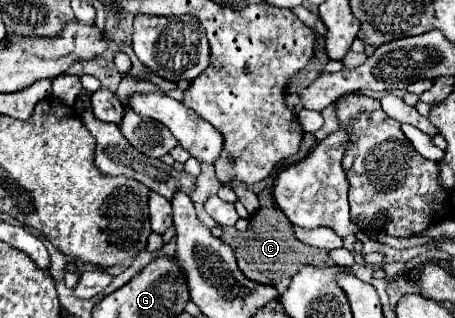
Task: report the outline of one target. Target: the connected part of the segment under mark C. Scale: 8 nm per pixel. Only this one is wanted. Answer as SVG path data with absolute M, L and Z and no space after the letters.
M261 195L261 207L253 213L249 227L245 231L237 231L235 227L225 227L221 239L235 251L243 275L249 277L251 281L265 285L277 285L283 277L293 277L299 271L299 267L305 263L317 267L335 265L327 249L317 249L301 243L291 229L291 221L283 215L283 211L275 205L271 197L263 197L263 195Z

